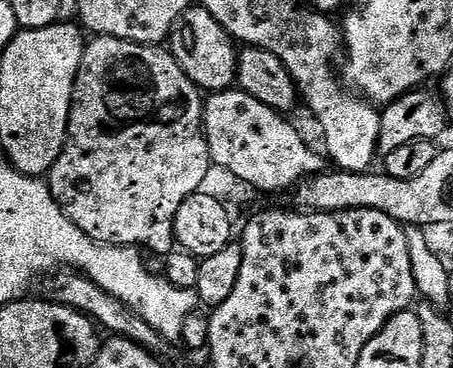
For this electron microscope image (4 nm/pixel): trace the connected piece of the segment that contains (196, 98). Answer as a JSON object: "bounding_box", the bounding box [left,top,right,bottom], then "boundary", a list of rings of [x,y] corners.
{"bounding_box":[49,36,213,256],"boundary":[[[95,36],[86,43],[81,60],[79,75],[75,81],[75,91],[71,97],[71,111],[69,112],[69,124],[67,125],[67,145],[63,147],[61,156],[57,164],[53,164],[49,175],[49,185],[53,200],[89,236],[94,242],[102,242],[105,246],[134,246],[142,248],[144,251],[152,250],[155,254],[166,256],[176,249],[175,241],[175,221],[177,211],[181,204],[189,196],[200,193],[204,189],[203,181],[207,178],[207,173],[213,170],[211,153],[207,137],[203,134],[203,104],[205,98],[198,86],[177,64],[177,60],[172,56],[170,49],[160,48],[158,45],[143,46],[140,42],[126,42],[120,38],[104,38]]]}

